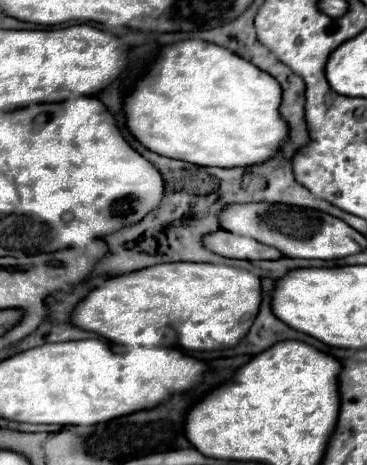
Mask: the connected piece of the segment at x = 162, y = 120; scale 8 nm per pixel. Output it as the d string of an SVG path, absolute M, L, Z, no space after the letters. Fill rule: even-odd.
M183 40L161 50L149 74L125 100L125 114L131 134L161 156L237 168L263 164L285 144L289 128L277 112L279 106L281 84L273 76L227 48L203 40Z

